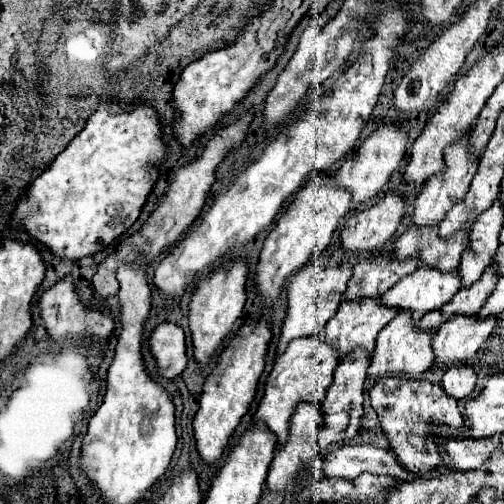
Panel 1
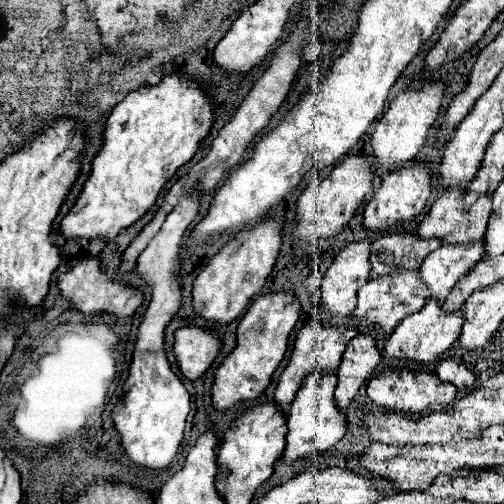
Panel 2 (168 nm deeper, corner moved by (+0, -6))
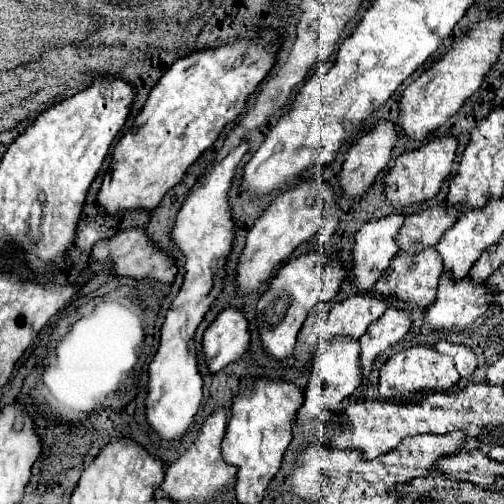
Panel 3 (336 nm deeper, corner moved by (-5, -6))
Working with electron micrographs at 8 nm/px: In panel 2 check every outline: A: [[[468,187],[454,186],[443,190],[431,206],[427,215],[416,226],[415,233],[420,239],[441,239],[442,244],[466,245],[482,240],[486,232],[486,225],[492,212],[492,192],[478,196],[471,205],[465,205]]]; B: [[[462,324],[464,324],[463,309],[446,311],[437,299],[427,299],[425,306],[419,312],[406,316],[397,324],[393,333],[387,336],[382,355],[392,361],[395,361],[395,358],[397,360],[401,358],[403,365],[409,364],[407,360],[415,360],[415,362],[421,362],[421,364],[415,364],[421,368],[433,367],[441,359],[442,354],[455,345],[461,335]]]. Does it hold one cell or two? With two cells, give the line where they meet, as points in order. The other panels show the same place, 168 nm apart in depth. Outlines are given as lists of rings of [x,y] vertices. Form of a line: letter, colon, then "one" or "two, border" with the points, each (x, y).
A: one
B: one

